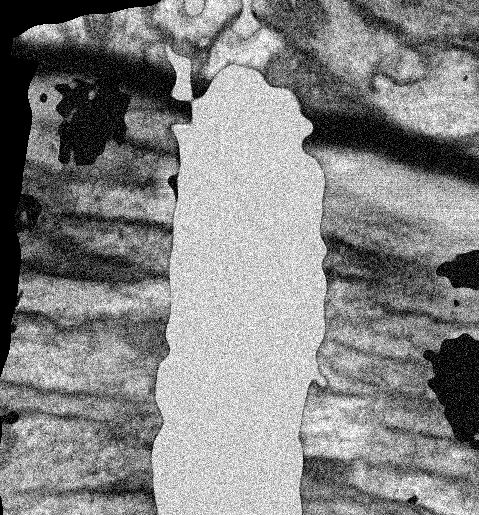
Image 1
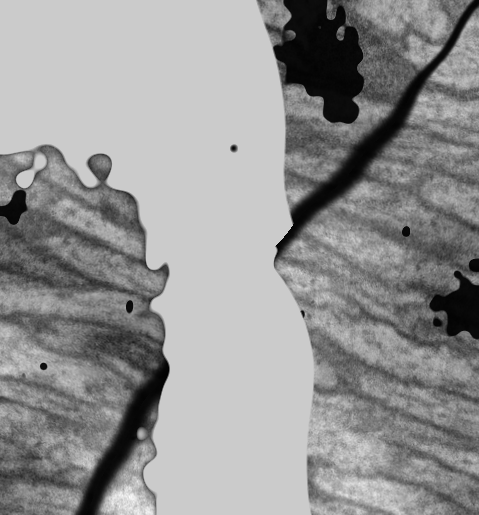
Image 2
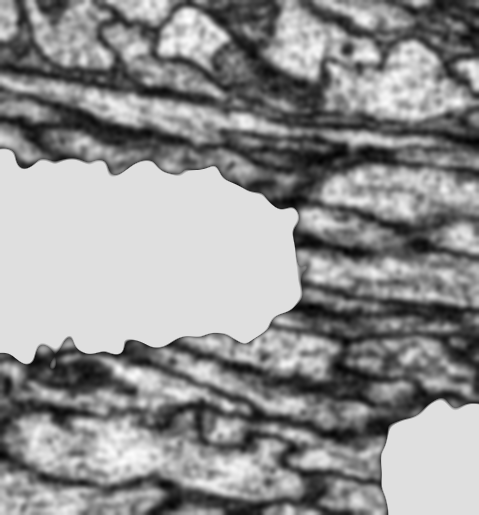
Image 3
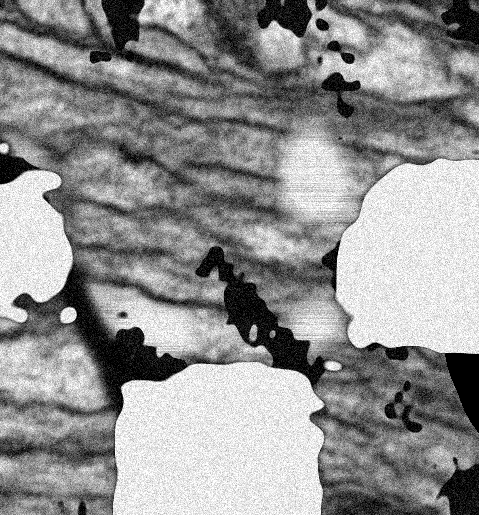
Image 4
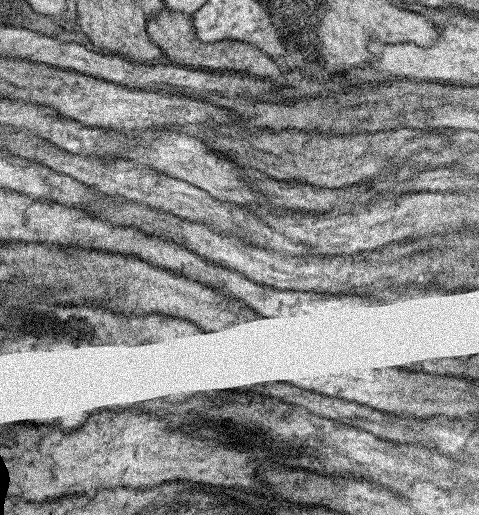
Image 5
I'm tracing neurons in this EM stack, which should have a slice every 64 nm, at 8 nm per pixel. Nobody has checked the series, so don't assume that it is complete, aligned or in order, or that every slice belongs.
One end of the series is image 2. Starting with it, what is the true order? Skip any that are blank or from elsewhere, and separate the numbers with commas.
2, 1, 3, 4, 5

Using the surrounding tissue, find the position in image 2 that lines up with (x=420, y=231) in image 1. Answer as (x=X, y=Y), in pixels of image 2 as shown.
(x=395, y=242)

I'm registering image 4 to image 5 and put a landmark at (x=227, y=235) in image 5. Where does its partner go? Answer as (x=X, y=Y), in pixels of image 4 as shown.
(x=132, y=248)

